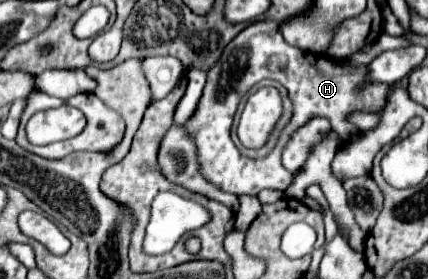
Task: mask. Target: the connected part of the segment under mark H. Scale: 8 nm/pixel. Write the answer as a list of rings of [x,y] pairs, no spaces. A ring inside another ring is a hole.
[[[264,19],[264,21],[256,21],[248,25],[226,45],[226,51],[208,73],[208,81],[206,81],[198,111],[184,125],[196,141],[202,175],[216,187],[234,195],[242,195],[242,193],[258,195],[262,189],[284,191],[286,187],[290,187],[292,173],[282,167],[282,151],[298,127],[306,125],[314,117],[326,117],[332,121],[334,127],[338,127],[340,139],[348,141],[352,135],[360,131],[356,125],[348,121],[350,113],[382,111],[392,85],[376,83],[376,81],[370,83],[366,81],[366,77],[368,77],[366,65],[354,65],[348,59],[344,61],[332,59],[326,53],[302,51],[300,47],[286,43],[282,39],[278,21],[274,19]],[[266,77],[274,77],[288,89],[290,99],[296,109],[294,109],[294,117],[290,125],[282,131],[276,149],[264,159],[248,159],[240,155],[234,141],[230,139],[230,125],[232,125],[232,117],[236,113],[236,107],[242,95],[246,95],[254,87],[254,83]]]

